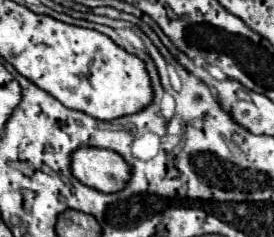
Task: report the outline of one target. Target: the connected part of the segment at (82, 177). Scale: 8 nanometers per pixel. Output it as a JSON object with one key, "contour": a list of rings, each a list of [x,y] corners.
{"contour":[[[80,147],[72,155],[72,175],[96,191],[118,193],[128,185],[132,167],[116,151]]]}

